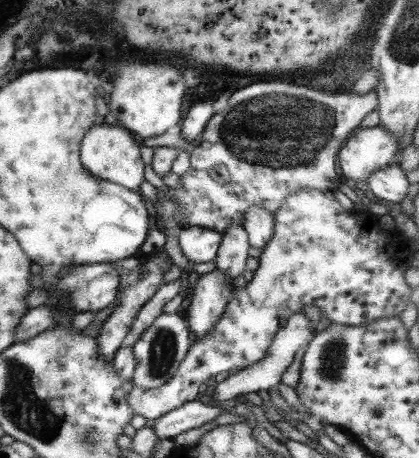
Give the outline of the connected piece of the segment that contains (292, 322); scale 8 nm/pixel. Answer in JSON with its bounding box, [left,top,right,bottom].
[206,312,318,403]

